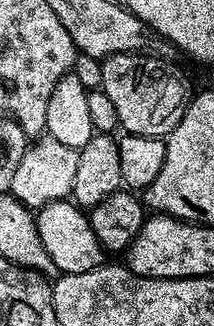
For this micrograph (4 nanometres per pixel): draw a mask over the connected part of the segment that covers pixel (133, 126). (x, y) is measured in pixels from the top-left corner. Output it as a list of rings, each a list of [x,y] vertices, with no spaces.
[[[119,52],[100,61],[100,87],[114,102],[120,128],[125,133],[164,138],[182,122],[190,99],[188,80],[183,70],[170,61],[148,52]]]

